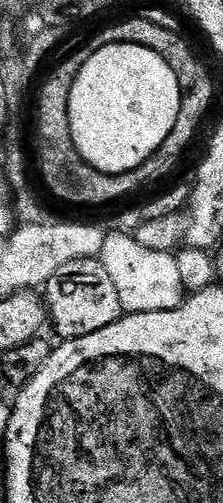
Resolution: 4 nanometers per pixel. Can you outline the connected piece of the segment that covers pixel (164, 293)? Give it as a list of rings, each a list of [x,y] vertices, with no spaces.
[[[110,232],[105,235],[98,259],[111,277],[125,313],[170,311],[185,301],[186,291],[173,253],[153,252],[144,249],[133,235]]]

